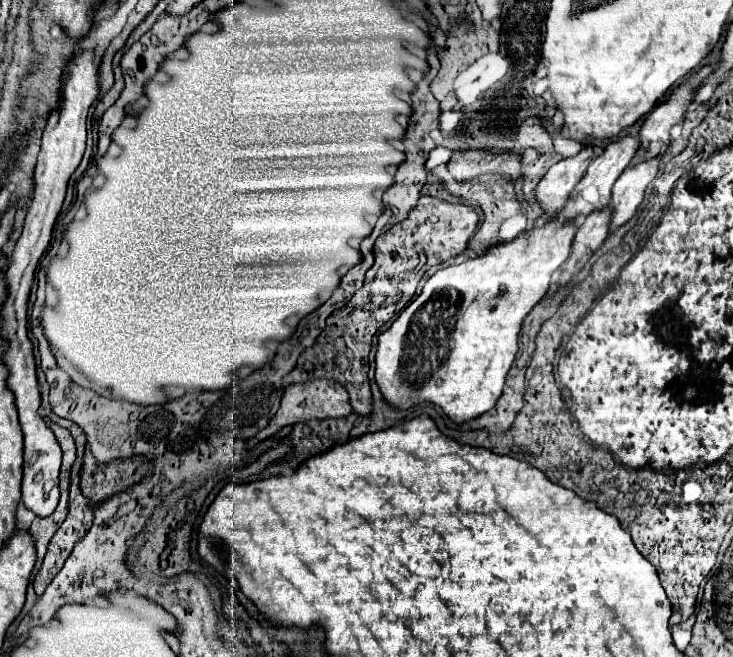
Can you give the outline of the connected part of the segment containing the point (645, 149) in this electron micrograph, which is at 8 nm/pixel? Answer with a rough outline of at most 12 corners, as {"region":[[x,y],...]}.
{"region":[[705,72],[691,74],[639,128],[639,150],[629,166],[667,148],[669,128],[693,104]]}

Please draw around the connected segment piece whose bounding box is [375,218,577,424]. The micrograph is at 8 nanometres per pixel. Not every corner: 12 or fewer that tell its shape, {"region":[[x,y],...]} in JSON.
{"region":[[577,226],[437,270],[379,336],[387,404],[495,406]]}

